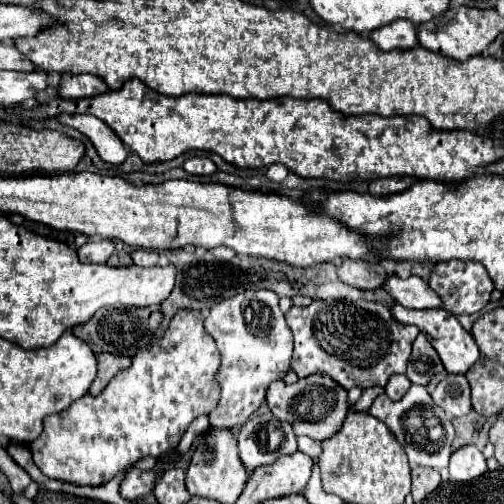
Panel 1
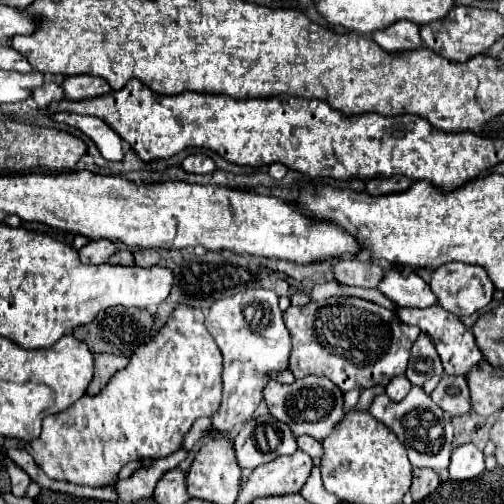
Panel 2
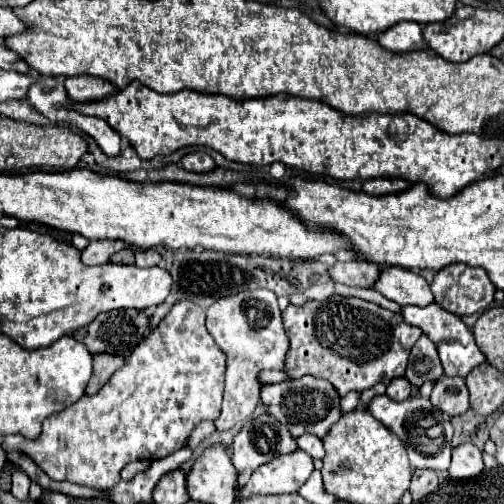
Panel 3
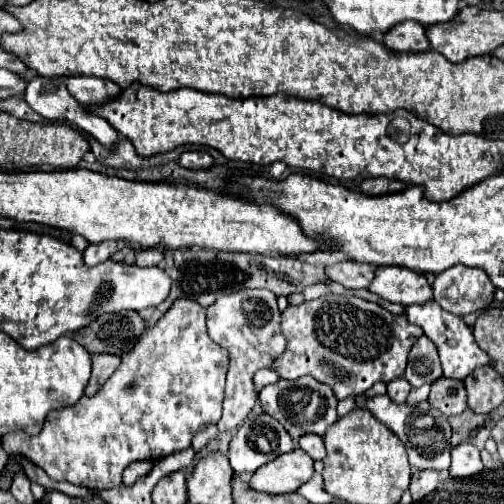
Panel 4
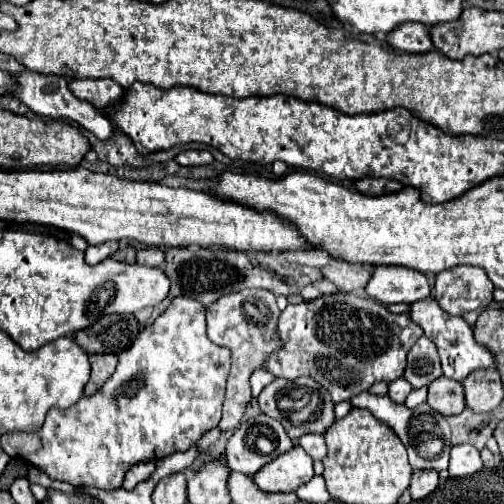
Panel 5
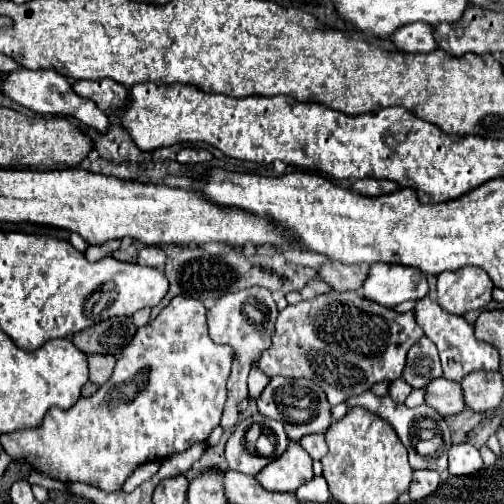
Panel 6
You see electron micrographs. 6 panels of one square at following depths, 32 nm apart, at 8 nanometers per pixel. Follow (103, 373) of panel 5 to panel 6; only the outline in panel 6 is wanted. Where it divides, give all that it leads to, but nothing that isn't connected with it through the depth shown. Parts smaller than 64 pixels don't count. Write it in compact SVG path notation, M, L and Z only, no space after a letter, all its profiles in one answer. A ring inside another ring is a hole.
M96 354L88 356L88 364L90 364L90 380L82 388L82 396L92 396L112 376L116 358L110 354Z

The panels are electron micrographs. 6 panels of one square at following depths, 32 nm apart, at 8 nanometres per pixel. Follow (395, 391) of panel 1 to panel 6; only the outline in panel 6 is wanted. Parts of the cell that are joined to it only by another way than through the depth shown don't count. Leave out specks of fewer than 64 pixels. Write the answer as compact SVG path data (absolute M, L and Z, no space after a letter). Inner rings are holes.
M398 378L398 380L390 382L390 392L388 392L388 396L390 396L394 402L404 402L410 392L412 392L412 386L410 386L404 378Z

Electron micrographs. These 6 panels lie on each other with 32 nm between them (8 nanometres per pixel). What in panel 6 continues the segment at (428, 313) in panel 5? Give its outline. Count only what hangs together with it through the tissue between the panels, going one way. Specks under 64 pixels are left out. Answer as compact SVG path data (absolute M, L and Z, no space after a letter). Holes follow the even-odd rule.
M428 296L424 300L418 300L412 312L416 322L424 330L424 334L436 344L442 360L442 370L448 380L460 382L468 372L474 370L498 370L498 362L500 362L498 352L494 352L494 348L484 346L480 340L476 340L474 328L462 316L452 316L444 312L440 304L436 300L430 300Z

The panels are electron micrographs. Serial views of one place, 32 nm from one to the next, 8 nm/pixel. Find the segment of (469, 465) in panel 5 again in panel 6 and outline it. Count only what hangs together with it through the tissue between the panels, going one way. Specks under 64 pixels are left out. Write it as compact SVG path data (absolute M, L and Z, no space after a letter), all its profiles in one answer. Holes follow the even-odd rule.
M456 444L450 448L450 466L452 476L470 476L482 468L482 458L472 444Z

